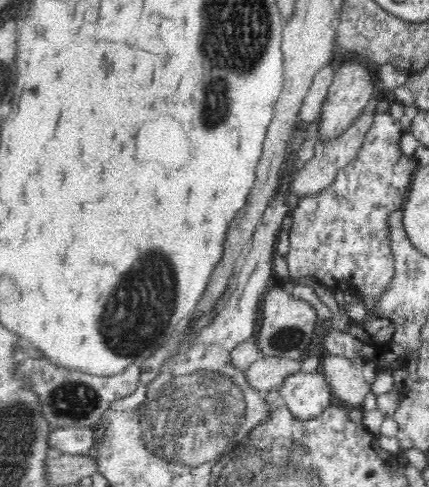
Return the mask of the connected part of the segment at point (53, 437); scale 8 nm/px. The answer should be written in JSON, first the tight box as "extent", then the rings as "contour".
{"extent":[47,429,94,455],"contour":[[[51,429],[47,433],[47,449],[63,455],[87,455],[94,442],[93,435],[93,429]]]}

